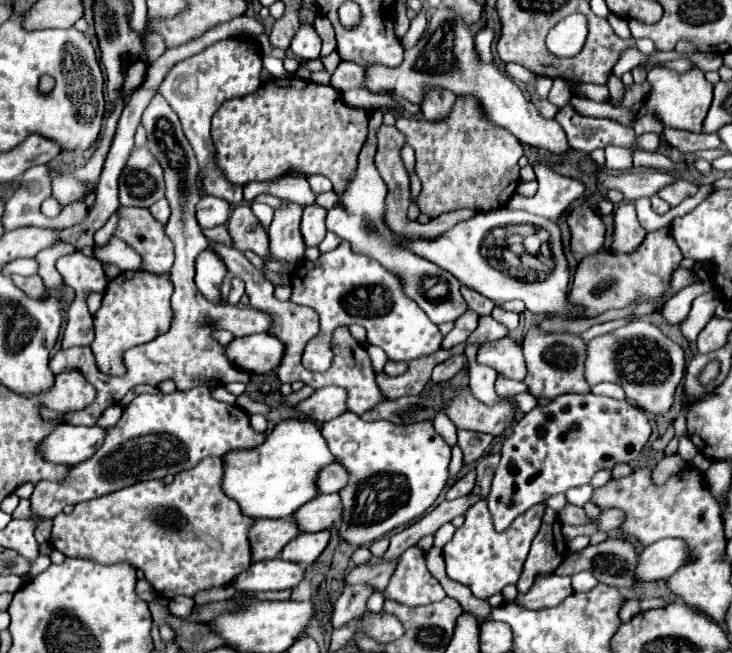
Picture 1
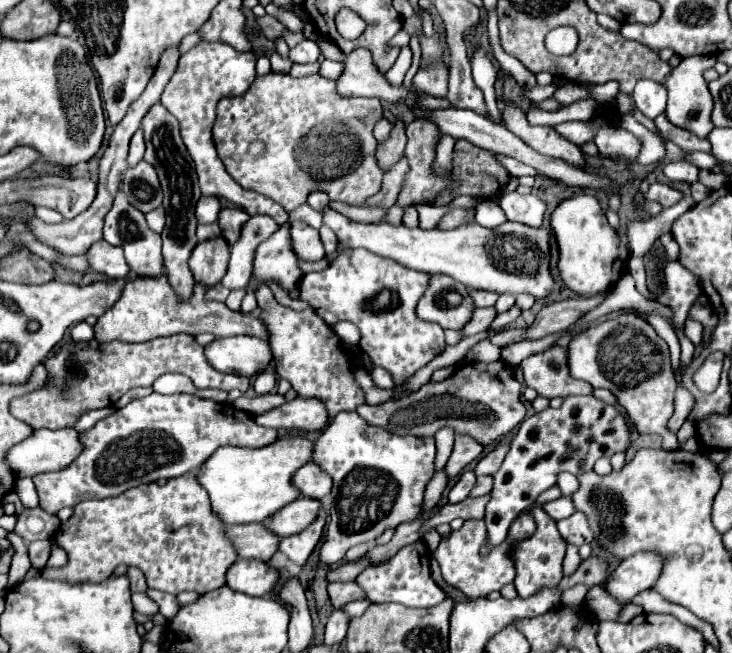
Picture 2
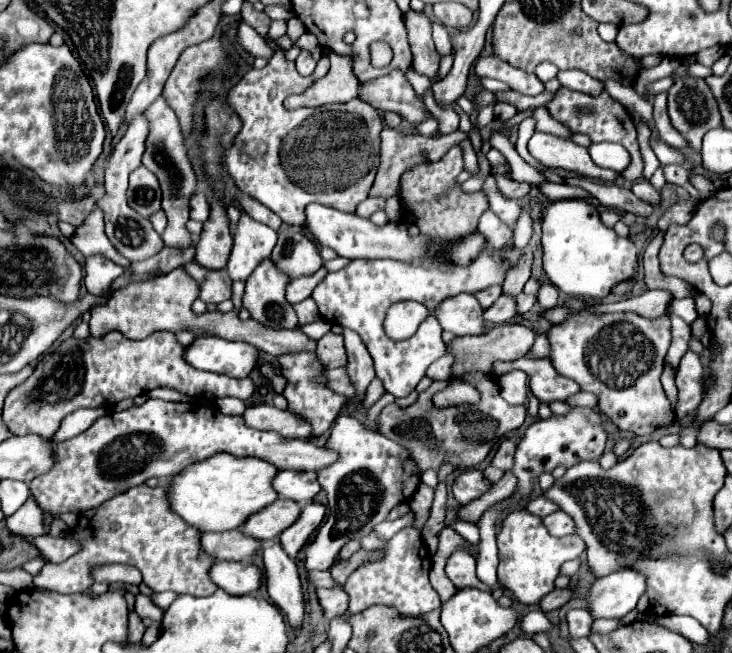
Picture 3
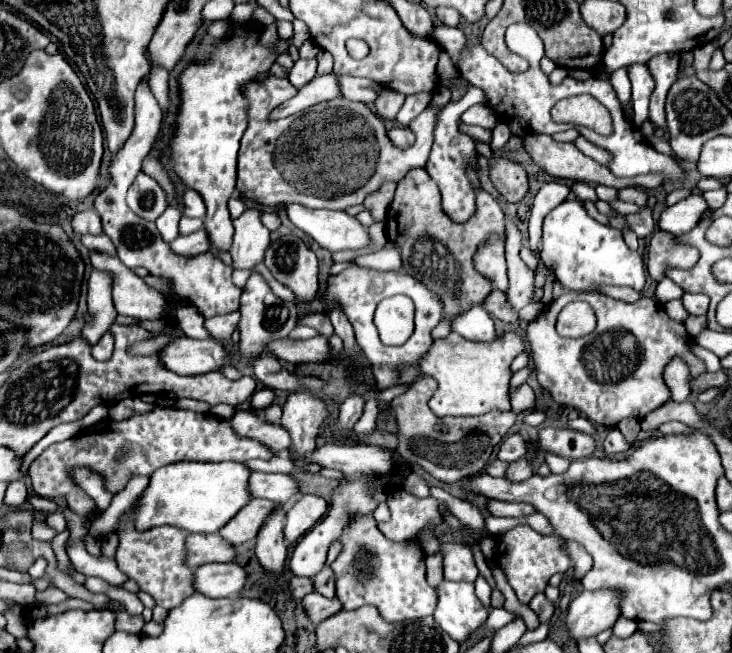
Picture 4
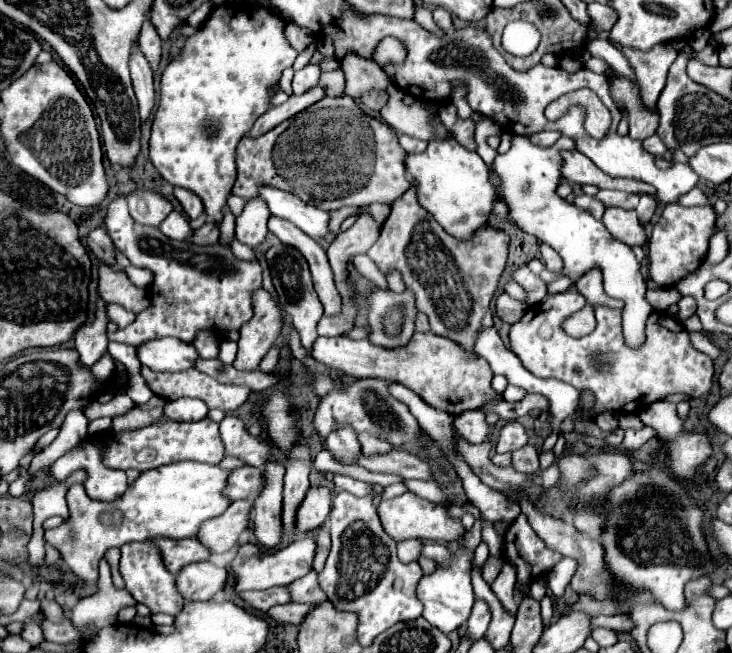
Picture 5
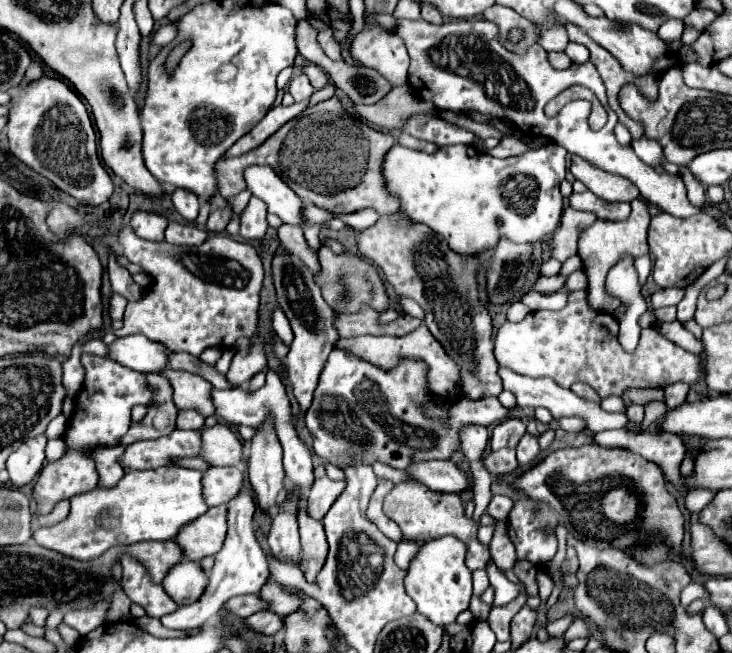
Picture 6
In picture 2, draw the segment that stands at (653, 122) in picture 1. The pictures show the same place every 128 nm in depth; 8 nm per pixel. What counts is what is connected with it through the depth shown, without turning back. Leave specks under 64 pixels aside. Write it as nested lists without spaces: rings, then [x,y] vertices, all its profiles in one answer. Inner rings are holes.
[[[640,80],[632,92],[634,102],[638,110],[648,116],[650,120],[656,118],[656,114],[662,114],[666,110],[667,92],[660,82],[652,80]]]

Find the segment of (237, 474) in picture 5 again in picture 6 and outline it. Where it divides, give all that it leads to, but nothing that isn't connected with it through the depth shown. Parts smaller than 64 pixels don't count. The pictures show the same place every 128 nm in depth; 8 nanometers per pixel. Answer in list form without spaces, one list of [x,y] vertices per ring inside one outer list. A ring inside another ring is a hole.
[[[234,466],[210,468],[204,472],[204,496],[208,506],[230,502],[244,488],[244,472]]]

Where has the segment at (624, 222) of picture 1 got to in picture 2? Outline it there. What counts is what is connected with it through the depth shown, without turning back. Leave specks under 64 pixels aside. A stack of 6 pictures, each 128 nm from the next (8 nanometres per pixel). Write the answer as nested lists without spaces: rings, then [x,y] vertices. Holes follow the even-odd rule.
[[[684,197],[676,206],[664,208],[662,216],[652,216],[648,220],[630,220],[626,224],[626,236],[628,236],[628,248],[630,256],[646,256],[654,242],[670,232],[672,222],[680,218],[690,206],[694,206],[691,197]]]

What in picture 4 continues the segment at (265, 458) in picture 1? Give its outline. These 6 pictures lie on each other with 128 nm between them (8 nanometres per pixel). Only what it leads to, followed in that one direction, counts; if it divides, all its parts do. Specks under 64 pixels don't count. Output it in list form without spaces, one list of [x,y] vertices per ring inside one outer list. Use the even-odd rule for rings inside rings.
[[[180,462],[160,468],[160,472],[152,474],[140,506],[132,510],[136,528],[148,530],[170,524],[188,532],[218,532],[252,500],[248,490],[250,474],[252,470],[240,462]]]

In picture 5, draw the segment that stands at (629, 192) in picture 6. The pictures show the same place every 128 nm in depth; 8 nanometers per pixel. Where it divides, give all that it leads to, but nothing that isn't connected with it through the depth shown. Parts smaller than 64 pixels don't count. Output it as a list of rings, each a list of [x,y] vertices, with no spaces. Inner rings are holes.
[[[564,150],[562,156],[562,178],[570,184],[594,184],[598,188],[610,188],[610,190],[624,190],[624,192],[638,192],[638,194],[650,194],[654,196],[654,186],[640,182],[640,180],[628,180],[628,178],[612,178],[606,172],[602,172],[588,156],[584,156],[578,150]]]

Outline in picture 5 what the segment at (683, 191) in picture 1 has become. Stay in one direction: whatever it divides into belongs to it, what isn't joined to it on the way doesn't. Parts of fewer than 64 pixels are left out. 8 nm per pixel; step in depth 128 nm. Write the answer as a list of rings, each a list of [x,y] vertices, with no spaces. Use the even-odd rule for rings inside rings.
[[[600,190],[596,194],[596,198],[604,204],[604,206],[618,206],[618,208],[636,208],[638,206],[638,194],[630,194],[630,192],[622,192],[622,190]]]

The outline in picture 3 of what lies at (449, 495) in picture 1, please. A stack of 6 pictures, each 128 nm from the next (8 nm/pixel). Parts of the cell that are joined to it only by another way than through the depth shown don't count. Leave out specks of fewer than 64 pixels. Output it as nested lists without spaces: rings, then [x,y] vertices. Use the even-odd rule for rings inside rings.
[[[466,470],[456,476],[456,480],[452,484],[452,494],[458,504],[468,504],[476,496],[484,494],[488,488],[490,488],[490,484],[482,478],[480,470]]]

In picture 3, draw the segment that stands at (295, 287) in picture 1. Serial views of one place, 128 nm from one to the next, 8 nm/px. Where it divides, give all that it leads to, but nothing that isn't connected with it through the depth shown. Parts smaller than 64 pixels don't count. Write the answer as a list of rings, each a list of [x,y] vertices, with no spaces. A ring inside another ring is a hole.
[[[482,252],[478,260],[472,262],[468,268],[452,270],[422,268],[396,260],[354,258],[346,268],[338,272],[328,272],[326,278],[314,288],[312,298],[318,304],[320,316],[326,322],[350,328],[362,338],[374,360],[376,376],[384,382],[386,392],[400,398],[408,396],[426,376],[428,366],[446,354],[446,344],[442,342],[442,328],[438,322],[422,322],[408,340],[390,340],[384,332],[386,310],[402,300],[418,300],[432,308],[432,304],[438,304],[438,300],[442,300],[444,296],[454,296],[460,292],[474,294],[492,284],[502,284],[506,268],[508,262],[492,252]]]

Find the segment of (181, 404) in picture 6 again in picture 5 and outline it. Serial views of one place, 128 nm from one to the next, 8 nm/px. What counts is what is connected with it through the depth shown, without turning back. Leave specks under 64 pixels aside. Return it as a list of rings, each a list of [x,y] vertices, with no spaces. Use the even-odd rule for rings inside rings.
[[[148,366],[140,368],[140,374],[144,376],[146,384],[150,386],[150,390],[156,396],[162,396],[166,400],[178,400],[178,398],[200,398],[208,404],[208,408],[222,408],[224,412],[234,412],[238,406],[242,406],[248,396],[250,396],[250,388],[248,386],[226,386],[216,382],[214,378],[198,372],[196,368],[190,368],[188,372],[178,372],[178,374],[166,374],[166,372],[152,372]]]

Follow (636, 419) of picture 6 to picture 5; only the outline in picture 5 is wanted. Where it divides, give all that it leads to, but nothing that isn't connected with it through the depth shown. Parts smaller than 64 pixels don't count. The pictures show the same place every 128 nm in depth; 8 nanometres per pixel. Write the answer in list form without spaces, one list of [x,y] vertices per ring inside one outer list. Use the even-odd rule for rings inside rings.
[[[644,427],[641,430],[628,429],[625,430],[624,439],[622,441],[622,449],[627,452],[634,451],[645,444],[649,439],[656,436],[657,432],[651,427]]]

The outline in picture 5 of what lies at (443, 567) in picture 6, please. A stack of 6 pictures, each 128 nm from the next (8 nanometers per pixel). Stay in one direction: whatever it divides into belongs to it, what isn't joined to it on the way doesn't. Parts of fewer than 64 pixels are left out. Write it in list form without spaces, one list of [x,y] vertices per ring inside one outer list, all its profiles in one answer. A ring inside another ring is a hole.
[[[464,412],[464,416],[454,418],[454,426],[460,436],[472,442],[480,442],[488,436],[488,424],[482,412]],[[476,522],[474,528],[464,534],[468,550],[462,550],[456,540],[448,542],[448,548],[454,550],[452,566],[450,568],[440,568],[438,566],[434,574],[424,576],[424,580],[420,580],[420,584],[418,584],[416,592],[420,596],[420,602],[424,604],[424,618],[444,634],[450,634],[450,632],[458,630],[470,618],[472,604],[474,604],[474,592],[472,592],[472,582],[470,582],[470,560],[472,560],[470,550],[474,550],[482,542],[480,532],[482,532],[482,524]]]

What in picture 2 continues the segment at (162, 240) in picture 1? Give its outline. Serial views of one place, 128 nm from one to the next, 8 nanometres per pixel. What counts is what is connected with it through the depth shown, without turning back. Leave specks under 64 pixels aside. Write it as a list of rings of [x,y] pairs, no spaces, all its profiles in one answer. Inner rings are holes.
[[[122,192],[116,194],[114,206],[112,210],[106,214],[106,224],[104,224],[104,236],[106,242],[114,244],[114,246],[122,246],[126,260],[130,264],[130,268],[136,274],[144,274],[148,277],[160,277],[164,272],[163,256],[162,256],[162,239],[161,235],[152,232],[146,224],[146,218],[140,210],[136,210],[134,206],[128,204],[126,196]]]

